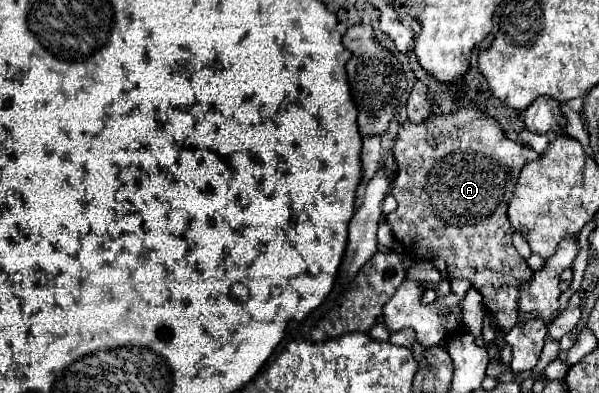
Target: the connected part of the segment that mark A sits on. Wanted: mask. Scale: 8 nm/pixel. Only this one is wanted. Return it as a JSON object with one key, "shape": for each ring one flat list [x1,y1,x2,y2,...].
{"shape":[[461,108,449,116,431,114,419,124,401,124,393,152,399,170,391,192,399,208,387,214,387,224,391,226,395,240,415,262,443,256,447,262,447,278,471,280,473,288,481,292,487,310,493,312,499,328,509,332,517,324,519,290,525,282,531,280,533,272,513,246,511,236,515,230,509,224,507,206,519,180,521,168,527,162,537,160,539,154,529,146,509,140,497,120,485,116,477,108]]}

